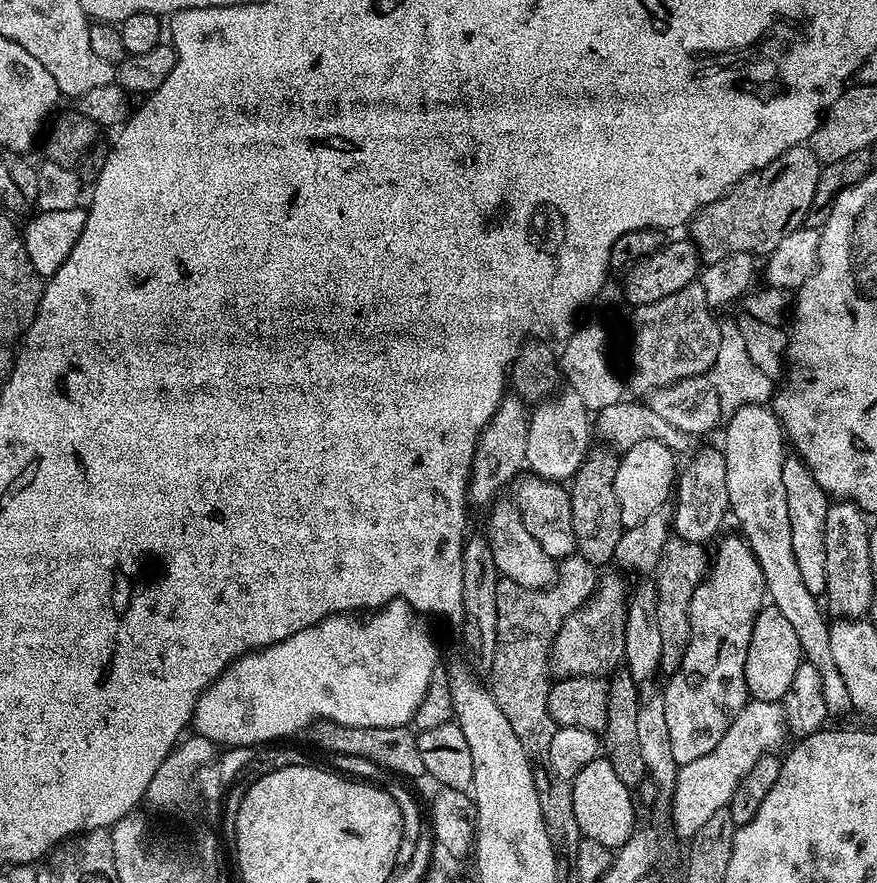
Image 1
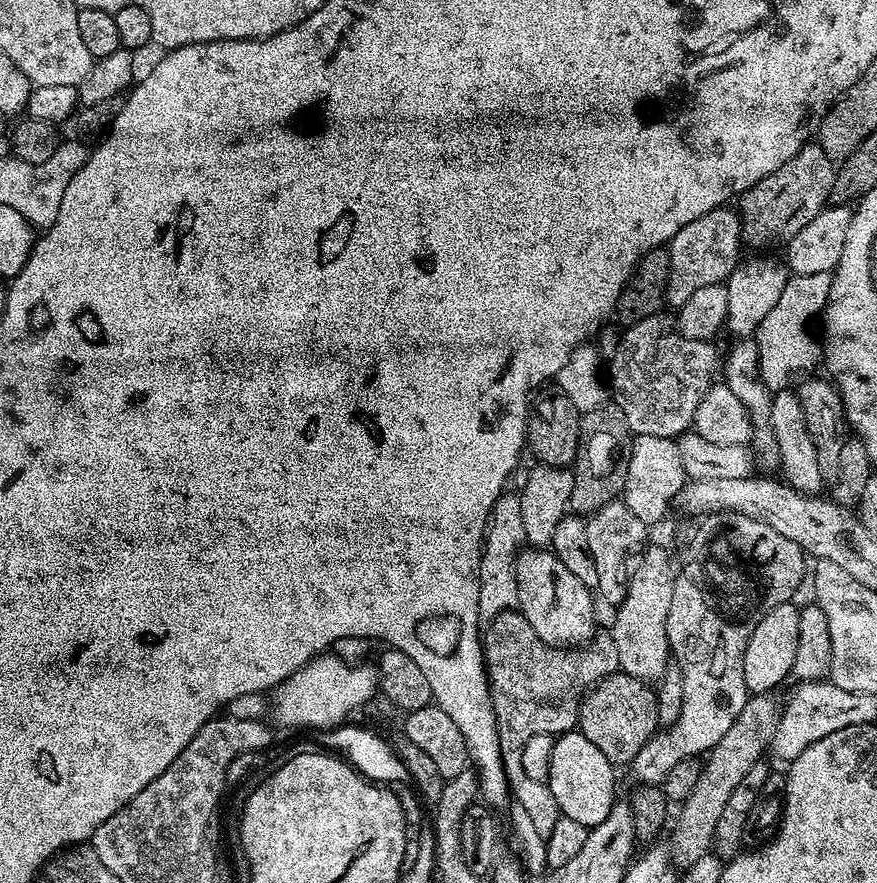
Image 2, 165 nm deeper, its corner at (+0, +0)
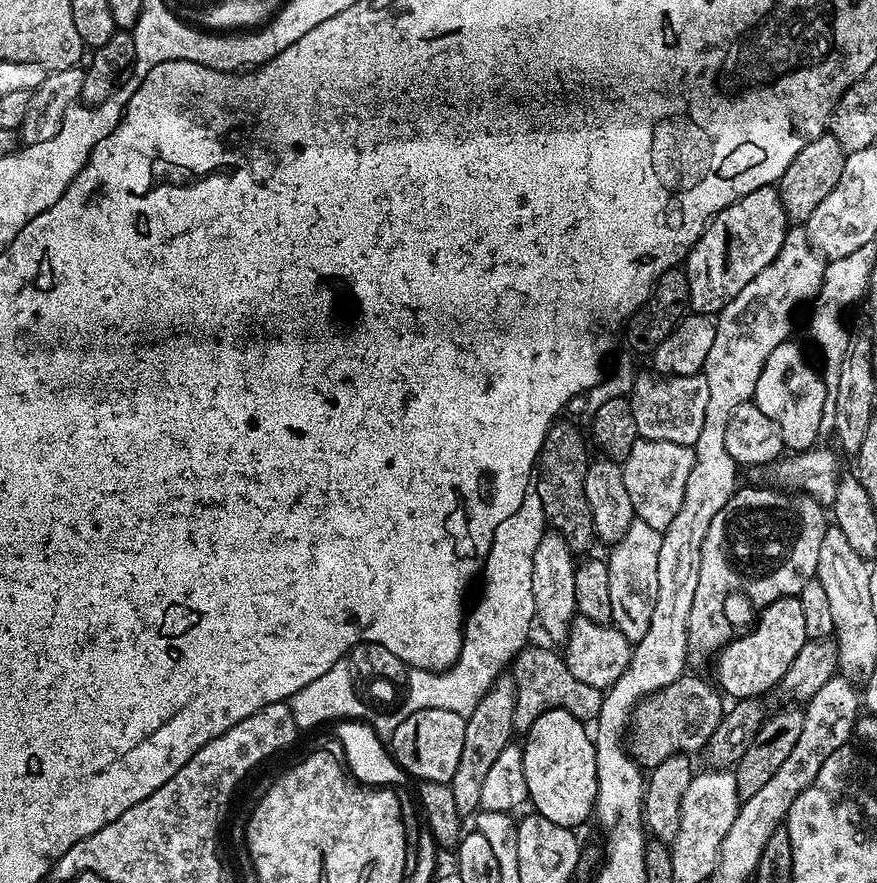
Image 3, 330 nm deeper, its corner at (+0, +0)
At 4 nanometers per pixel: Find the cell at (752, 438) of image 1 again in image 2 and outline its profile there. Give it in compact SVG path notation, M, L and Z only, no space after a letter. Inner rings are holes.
M748 258L743 259L729 274L724 285L726 288L727 331L734 334L748 334L736 341L722 360L720 376L722 382L733 391L742 404L747 407L751 414L752 438L750 441L753 455L766 468L775 469L779 465L777 440L774 438L770 426L770 406L772 405L772 392L760 380L760 367L758 366L758 348L753 335L762 318L770 314L771 308L778 302L783 287L786 286L790 273L787 265L780 259L774 258Z

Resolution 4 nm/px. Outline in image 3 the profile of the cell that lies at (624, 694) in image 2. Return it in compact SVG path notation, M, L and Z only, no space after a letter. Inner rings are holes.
M685 674L636 705L630 725L630 751L641 769L651 770L671 756L705 751L726 711L725 697L709 684L700 676Z

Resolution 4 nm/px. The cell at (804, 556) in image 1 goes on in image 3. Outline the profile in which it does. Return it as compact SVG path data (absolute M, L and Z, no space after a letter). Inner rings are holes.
M793 342L778 345L766 358L762 374L758 374L754 403L782 434L785 449L792 452L805 452L817 443L816 435L826 424L826 405L830 397L824 385L823 375L804 357L804 352Z

